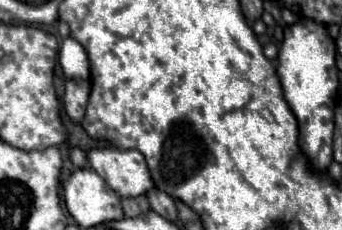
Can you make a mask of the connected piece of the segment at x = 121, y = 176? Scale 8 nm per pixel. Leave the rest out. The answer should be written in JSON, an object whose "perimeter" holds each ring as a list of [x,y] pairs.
{"perimeter":[[[96,146],[86,152],[86,160],[122,198],[146,194],[154,186],[146,160],[138,150]]]}

